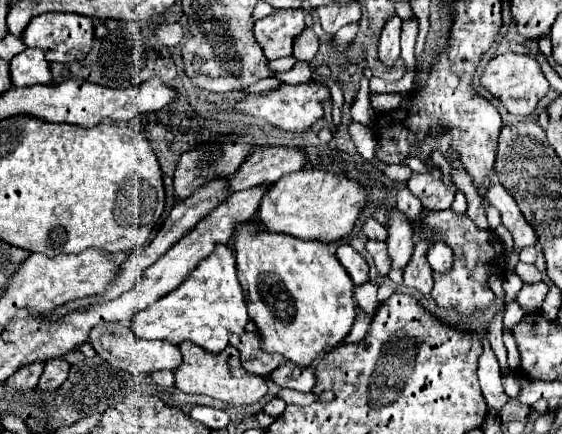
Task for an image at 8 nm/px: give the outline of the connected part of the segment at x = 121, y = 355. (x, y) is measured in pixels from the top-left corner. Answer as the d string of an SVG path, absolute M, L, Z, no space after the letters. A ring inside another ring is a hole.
M106 322L98 324L90 334L90 344L100 358L104 358L114 368L122 368L130 374L152 374L158 370L176 370L182 364L182 356L178 346L162 342L162 340L142 340L134 336L132 328L120 322Z

